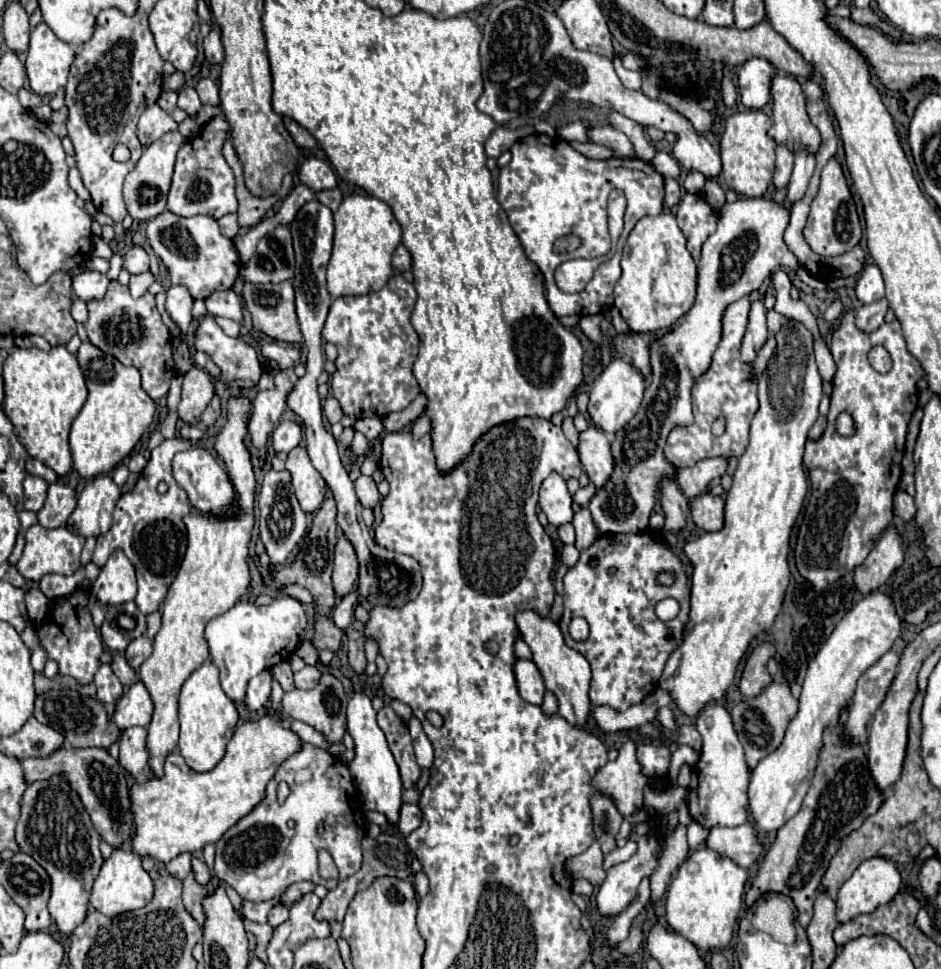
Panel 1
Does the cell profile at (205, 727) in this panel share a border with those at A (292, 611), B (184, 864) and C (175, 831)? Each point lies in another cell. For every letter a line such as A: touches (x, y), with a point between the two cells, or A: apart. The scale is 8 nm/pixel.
A: touches (220, 682)
B: apart
C: touches (216, 764)

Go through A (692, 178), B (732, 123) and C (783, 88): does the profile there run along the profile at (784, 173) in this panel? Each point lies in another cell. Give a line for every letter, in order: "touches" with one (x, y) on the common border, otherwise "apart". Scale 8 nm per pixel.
A: apart
B: touches (775, 165)
C: touches (786, 147)

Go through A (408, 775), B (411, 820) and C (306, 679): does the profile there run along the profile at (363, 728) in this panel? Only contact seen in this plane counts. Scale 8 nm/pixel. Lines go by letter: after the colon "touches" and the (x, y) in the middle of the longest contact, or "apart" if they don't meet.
A: touches (390, 750)
B: touches (399, 816)
C: apart

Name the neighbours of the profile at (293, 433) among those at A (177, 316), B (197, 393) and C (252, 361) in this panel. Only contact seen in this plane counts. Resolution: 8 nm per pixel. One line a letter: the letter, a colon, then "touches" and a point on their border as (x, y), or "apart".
A: apart
B: apart
C: apart

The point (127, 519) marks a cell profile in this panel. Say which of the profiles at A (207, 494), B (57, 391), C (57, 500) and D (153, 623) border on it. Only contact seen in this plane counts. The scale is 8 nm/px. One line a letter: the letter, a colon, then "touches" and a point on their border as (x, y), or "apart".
A: touches (176, 481)
B: apart
C: apart
D: touches (152, 612)

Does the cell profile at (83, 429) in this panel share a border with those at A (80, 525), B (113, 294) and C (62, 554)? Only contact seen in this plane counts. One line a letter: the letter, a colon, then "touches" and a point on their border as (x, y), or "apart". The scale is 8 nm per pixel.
A: touches (96, 476)
B: touches (126, 365)
C: apart

